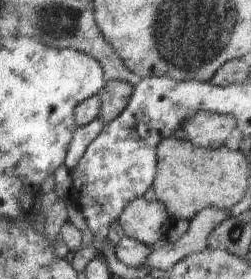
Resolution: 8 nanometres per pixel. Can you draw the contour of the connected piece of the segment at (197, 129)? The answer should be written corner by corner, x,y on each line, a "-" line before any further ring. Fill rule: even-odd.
199,111
192,117
185,120
181,120
179,118
177,126
183,128
183,130
187,133
188,140
192,141
192,143
196,144
198,147
209,147
216,149
221,145
225,145
227,136
233,132
233,128
235,128
235,117
231,115

